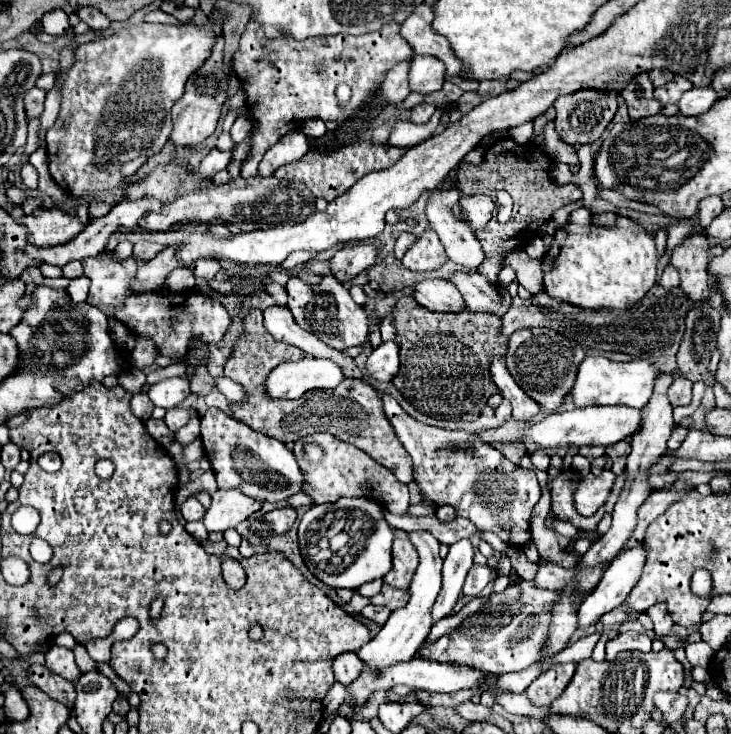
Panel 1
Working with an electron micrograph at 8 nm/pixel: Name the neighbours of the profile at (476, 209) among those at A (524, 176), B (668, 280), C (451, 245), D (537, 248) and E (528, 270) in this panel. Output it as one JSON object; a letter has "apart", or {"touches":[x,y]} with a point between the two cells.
{"A":{"touches":[475,194]},"B":"apart","C":{"touches":[459,218]},"D":"apart","E":"apart"}

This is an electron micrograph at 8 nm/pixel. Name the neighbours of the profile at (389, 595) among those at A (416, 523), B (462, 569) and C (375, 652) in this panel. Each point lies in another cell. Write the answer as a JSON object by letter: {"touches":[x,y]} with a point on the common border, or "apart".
{"A":"apart","B":"apart","C":{"touches":[406,603]}}

